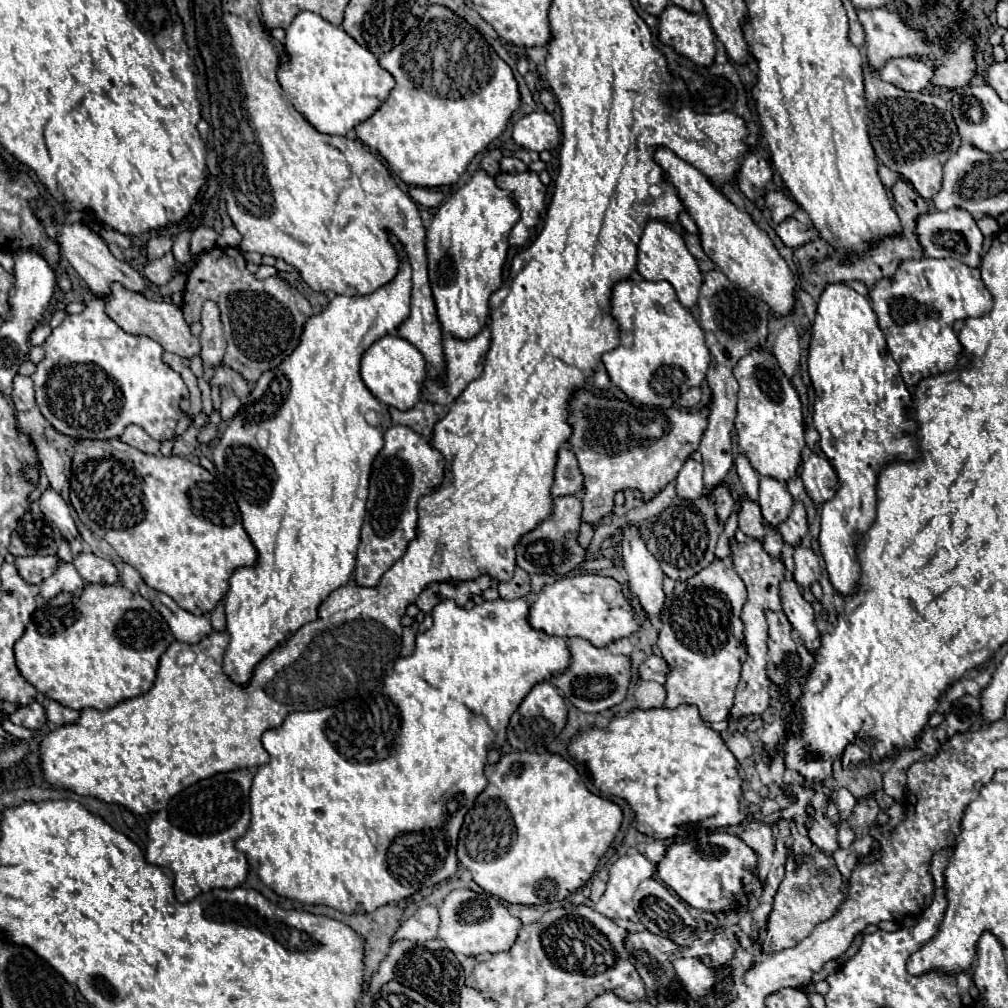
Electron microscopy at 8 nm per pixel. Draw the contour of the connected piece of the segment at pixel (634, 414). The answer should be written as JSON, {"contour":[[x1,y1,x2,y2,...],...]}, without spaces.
{"contour":[[582,387,576,389,576,391,572,393,570,401,568,401,568,425,572,427,572,435,570,435,570,439,568,439,568,445,570,445,570,449,574,449,574,455,578,457,578,467,582,469,582,475,584,475,584,497,582,497,584,511,582,511,582,523,592,525,594,529,600,527,600,525,602,525,602,519,614,513,614,497,616,497,618,491,636,489,636,491,642,493,644,501,652,501,670,481,676,479,676,475,678,475,680,467,684,465,684,461,692,455,692,451,698,449,700,437,702,437,702,433,704,433,704,429,706,429,706,413,708,413,706,409,704,409,704,411,686,411,686,409,684,409,684,411,682,411,682,409,674,409,674,407,670,407,670,409,640,409,640,407,634,407,632,403,628,403,628,401,606,399,606,397,596,395,596,393,588,391,588,389,582,389]]}

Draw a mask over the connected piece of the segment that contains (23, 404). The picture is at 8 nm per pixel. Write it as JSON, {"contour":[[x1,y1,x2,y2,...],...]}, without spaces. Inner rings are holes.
{"contour":[[16,375,14,379,14,391,12,391,12,403,18,411,28,411,36,407,34,399,34,389,32,389,32,379,24,375]]}

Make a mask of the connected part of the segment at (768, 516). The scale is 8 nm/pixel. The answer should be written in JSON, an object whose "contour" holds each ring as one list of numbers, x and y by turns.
{"contour":[[760,477,760,507,766,523,772,527,778,527,784,519,790,515,792,507,792,495,786,489,784,481,778,481,774,477]]}

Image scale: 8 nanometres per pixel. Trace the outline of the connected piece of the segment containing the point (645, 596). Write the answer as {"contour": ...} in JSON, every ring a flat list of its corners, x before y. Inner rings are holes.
{"contour":[[626,529,622,541,622,561,628,575,628,589,638,597,644,613,652,619,660,615,664,605,662,579,664,573,640,539,638,529]]}

